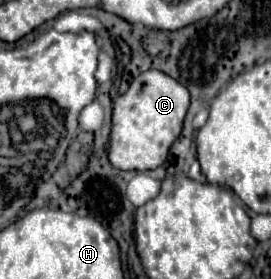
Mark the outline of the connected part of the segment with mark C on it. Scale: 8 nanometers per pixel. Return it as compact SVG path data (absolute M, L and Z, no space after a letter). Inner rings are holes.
M147 70L137 76L129 90L113 104L111 152L109 160L119 170L153 170L161 166L175 140L181 136L183 120L189 108L189 90L159 70Z

